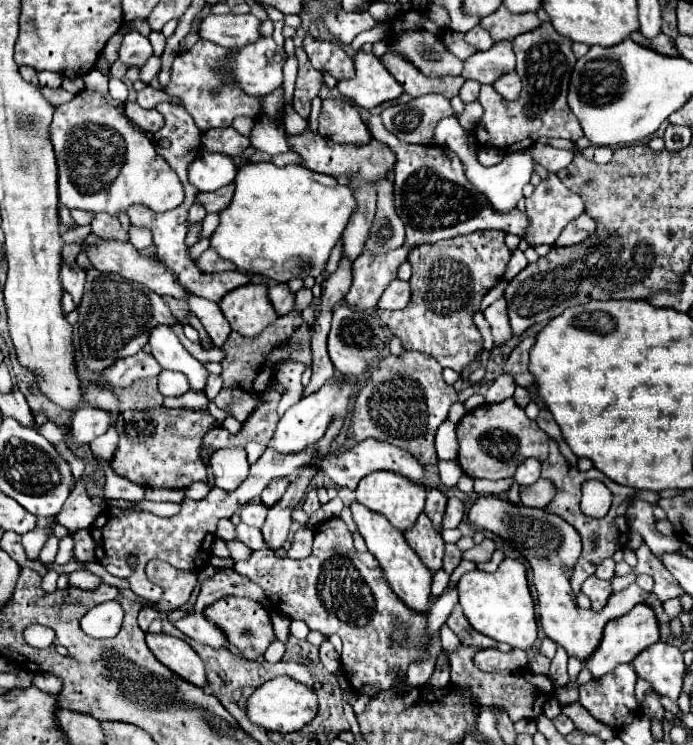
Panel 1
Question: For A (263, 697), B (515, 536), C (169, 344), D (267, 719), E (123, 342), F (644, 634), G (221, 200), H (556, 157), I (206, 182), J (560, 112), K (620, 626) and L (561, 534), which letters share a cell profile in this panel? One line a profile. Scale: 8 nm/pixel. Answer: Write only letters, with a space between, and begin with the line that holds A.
A D
B L
C
E
F K
G
H
I
J

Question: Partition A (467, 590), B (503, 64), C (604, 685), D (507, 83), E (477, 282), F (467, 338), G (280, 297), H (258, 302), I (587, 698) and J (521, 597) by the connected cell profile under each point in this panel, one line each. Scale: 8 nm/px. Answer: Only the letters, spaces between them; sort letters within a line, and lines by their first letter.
A J
B
C I
D
E F
G
H

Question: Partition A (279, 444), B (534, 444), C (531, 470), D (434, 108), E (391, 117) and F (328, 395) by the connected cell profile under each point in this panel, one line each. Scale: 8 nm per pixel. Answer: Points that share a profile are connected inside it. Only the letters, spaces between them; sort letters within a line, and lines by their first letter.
A F
B
C
D E

